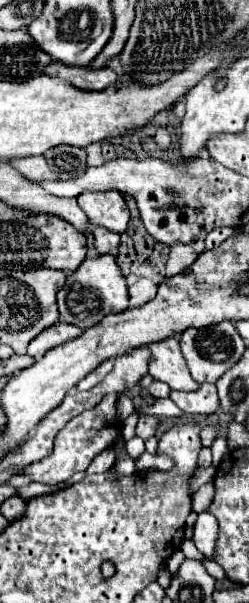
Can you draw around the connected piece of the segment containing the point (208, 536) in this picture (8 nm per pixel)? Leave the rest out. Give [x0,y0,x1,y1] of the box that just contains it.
[193,511,219,561]

